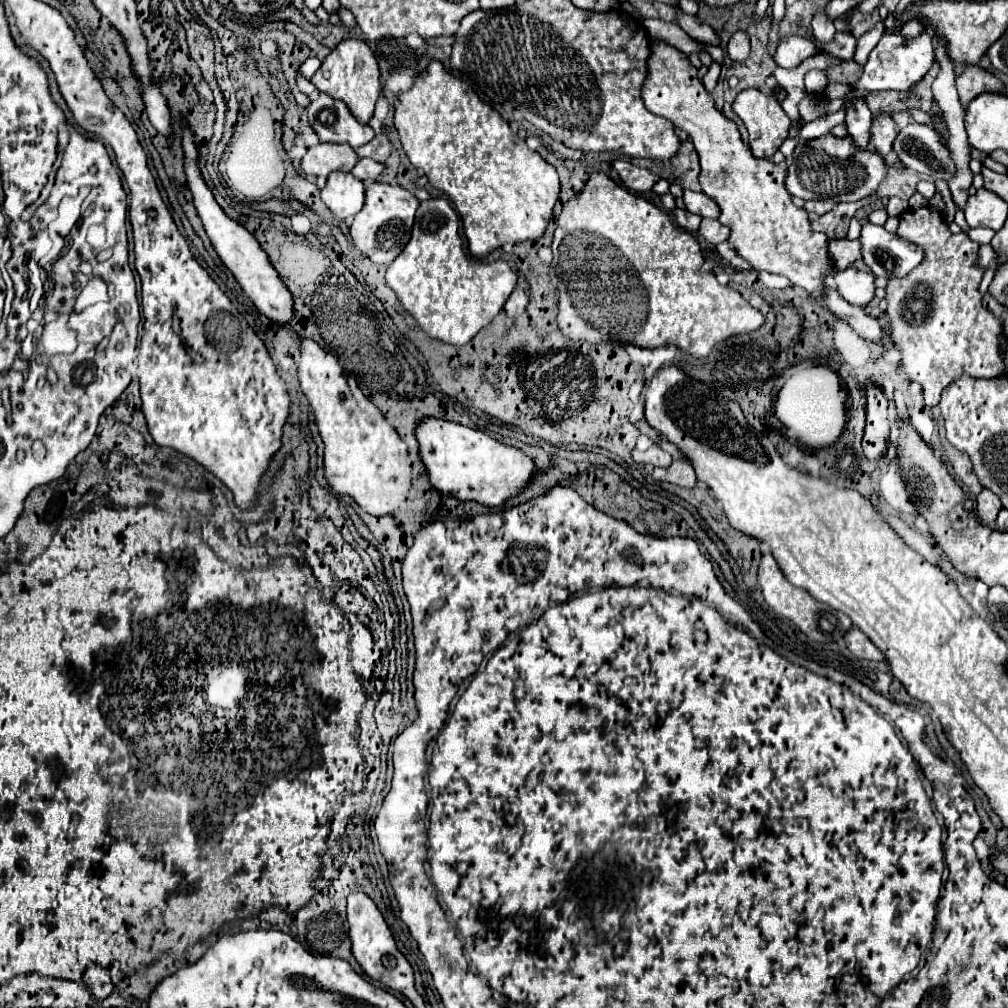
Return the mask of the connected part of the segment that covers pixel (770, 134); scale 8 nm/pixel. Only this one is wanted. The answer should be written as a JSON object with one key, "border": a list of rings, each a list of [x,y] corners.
{"border":[[[757,88],[743,90],[733,102],[733,112],[745,122],[749,148],[755,158],[771,158],[787,138],[791,120],[777,98],[763,94]]]}

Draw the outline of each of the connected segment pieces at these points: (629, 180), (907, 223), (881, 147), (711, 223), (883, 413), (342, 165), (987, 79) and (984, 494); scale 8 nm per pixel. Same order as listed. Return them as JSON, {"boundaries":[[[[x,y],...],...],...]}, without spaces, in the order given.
{"boundaries":[[[[615,160],[615,162],[613,162],[613,168],[617,170],[621,182],[623,182],[629,190],[633,190],[633,192],[647,192],[647,190],[651,190],[651,186],[659,180],[657,174],[653,174],[653,172],[649,172],[649,170],[645,170],[645,168],[633,166],[633,164],[625,162],[625,160]]],[[[925,206],[919,210],[907,210],[899,216],[899,228],[897,234],[901,238],[907,238],[909,242],[915,242],[923,248],[923,262],[911,270],[905,278],[891,278],[885,288],[885,300],[887,300],[887,318],[891,328],[891,340],[895,348],[901,352],[899,366],[903,368],[905,376],[911,382],[919,382],[925,394],[925,404],[931,408],[939,402],[941,390],[955,382],[961,374],[973,376],[973,378],[997,378],[1005,372],[1003,366],[1003,352],[999,352],[999,334],[1001,334],[1001,322],[981,304],[979,296],[979,282],[983,276],[983,270],[977,268],[977,250],[979,244],[973,242],[967,234],[951,234],[947,228],[947,222],[941,218],[941,212],[937,208]]],[[[879,112],[877,116],[873,116],[873,124],[871,124],[871,146],[881,154],[889,154],[891,152],[891,144],[893,138],[897,136],[895,130],[895,122],[887,112]]],[[[703,218],[701,226],[699,226],[699,234],[713,246],[725,242],[729,238],[729,228],[723,226],[719,220],[711,220],[711,218]]],[[[867,388],[867,426],[863,436],[863,452],[877,458],[887,450],[889,442],[889,402],[879,388]]],[[[315,144],[307,148],[301,170],[309,176],[329,176],[333,170],[349,172],[357,162],[357,154],[347,144]]],[[[961,64],[955,82],[957,82],[957,92],[959,92],[959,102],[963,104],[963,108],[967,108],[967,104],[977,94],[1005,90],[1005,84],[995,74],[991,74],[989,70],[981,66],[973,66],[973,64]]],[[[983,488],[981,494],[977,496],[977,518],[979,518],[979,522],[985,526],[993,526],[999,510],[1001,510],[1001,500],[991,490]]]]}

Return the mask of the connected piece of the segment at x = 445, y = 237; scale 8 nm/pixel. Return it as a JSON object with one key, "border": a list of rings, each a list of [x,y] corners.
{"border":[[[445,198],[421,202],[413,236],[405,250],[387,268],[387,284],[421,330],[451,346],[465,346],[501,310],[515,288],[517,274],[507,262],[481,264],[463,250],[459,216]]]}

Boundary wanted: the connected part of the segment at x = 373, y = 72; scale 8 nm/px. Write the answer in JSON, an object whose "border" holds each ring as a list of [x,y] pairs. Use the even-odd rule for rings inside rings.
{"border":[[[341,40],[333,52],[323,60],[321,68],[313,74],[311,82],[317,90],[329,94],[331,98],[343,100],[351,114],[359,118],[359,122],[367,124],[373,116],[373,108],[381,98],[381,72],[379,64],[371,52],[371,48],[363,40]]]}

